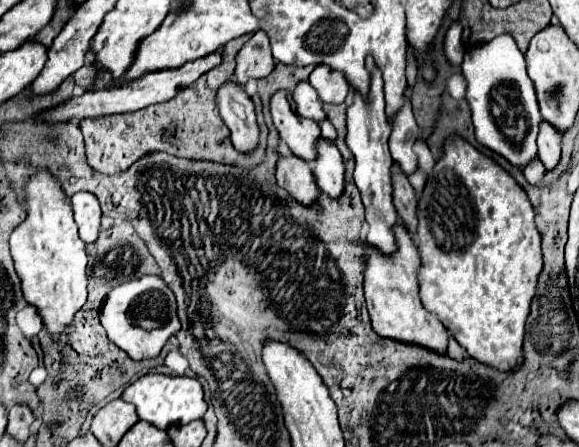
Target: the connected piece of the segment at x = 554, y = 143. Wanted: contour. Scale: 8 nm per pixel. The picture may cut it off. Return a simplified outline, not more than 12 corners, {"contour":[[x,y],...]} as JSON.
{"contour":[[546,121],[538,127],[538,157],[546,169],[560,161],[562,133]]}

